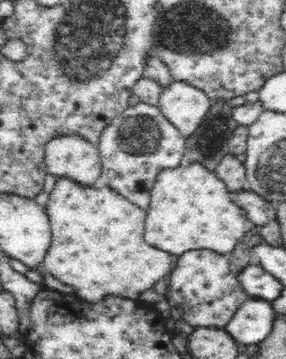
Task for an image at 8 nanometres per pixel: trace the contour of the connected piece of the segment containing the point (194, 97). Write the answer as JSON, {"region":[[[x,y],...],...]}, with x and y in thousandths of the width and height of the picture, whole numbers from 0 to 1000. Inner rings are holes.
{"region":[[[605,223],[566,248],[549,295],[636,379],[661,382],[727,318],[738,273],[650,226]]]}

